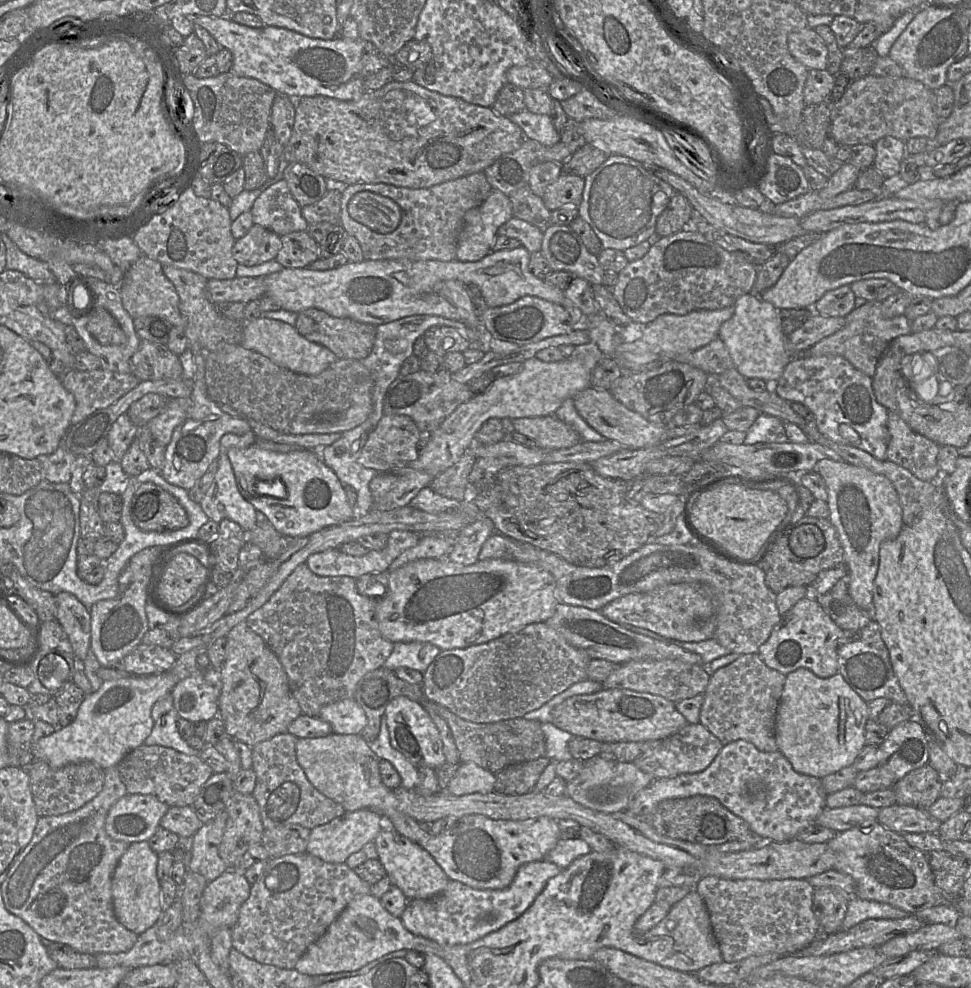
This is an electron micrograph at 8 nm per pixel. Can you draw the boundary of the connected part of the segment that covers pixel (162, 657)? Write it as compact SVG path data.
M140 643L115 668L131 675L160 674L169 672L177 657L170 649Z

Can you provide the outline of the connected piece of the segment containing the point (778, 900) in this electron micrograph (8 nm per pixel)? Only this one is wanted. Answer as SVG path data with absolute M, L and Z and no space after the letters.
M705 876L695 891L706 905L725 962L766 953L796 954L819 936L819 923L813 912L814 888L806 879L731 880Z

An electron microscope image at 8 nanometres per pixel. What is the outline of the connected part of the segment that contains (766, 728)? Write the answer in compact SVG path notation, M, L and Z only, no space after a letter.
M758 653L740 655L712 674L704 692L700 723L723 745L742 739L762 752L778 751L775 720L785 681L786 675L768 667Z

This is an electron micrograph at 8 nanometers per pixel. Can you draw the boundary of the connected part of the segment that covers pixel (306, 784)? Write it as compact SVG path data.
M284 732L252 747L252 769L256 774L252 795L258 803L264 829L297 824L311 830L346 812L340 804L323 795L309 782L296 760L297 740L296 736Z

